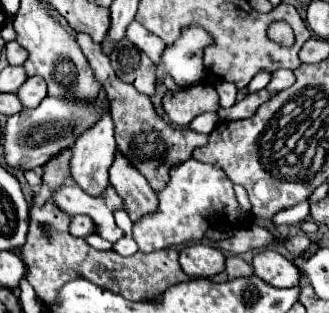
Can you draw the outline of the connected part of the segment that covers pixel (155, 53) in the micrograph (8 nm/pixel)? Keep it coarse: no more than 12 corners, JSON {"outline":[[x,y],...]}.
{"outline":[[132,21],[126,37],[144,51],[156,65],[164,41]]}

